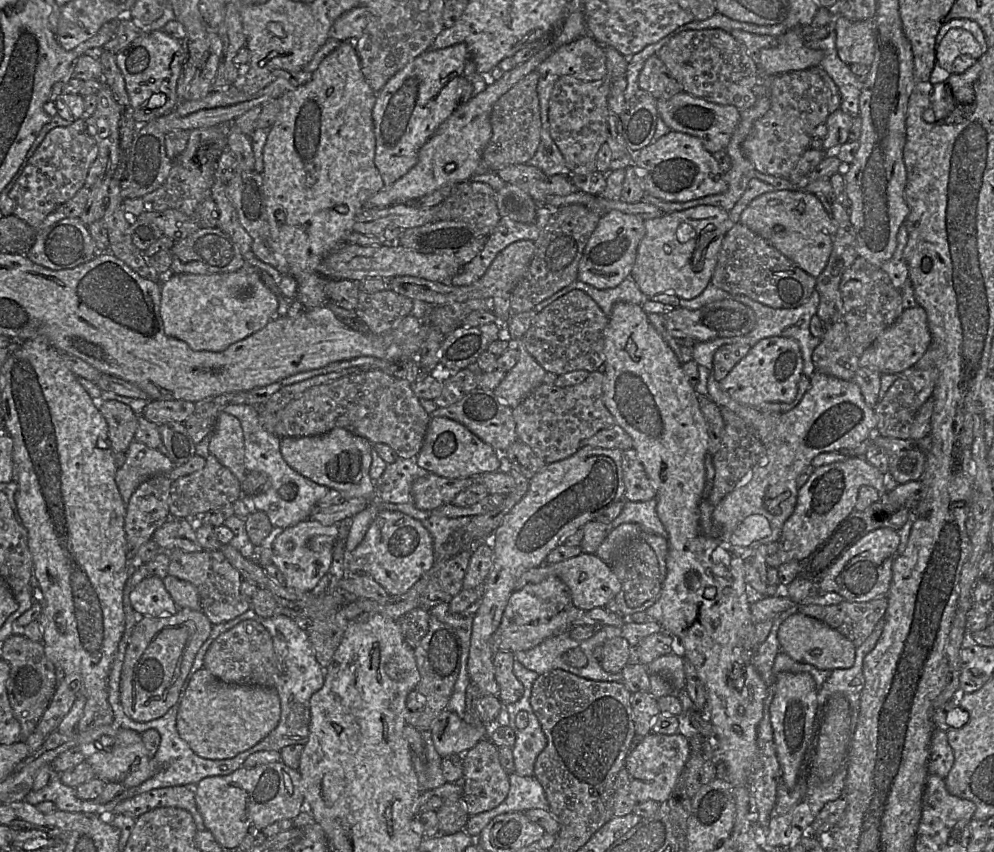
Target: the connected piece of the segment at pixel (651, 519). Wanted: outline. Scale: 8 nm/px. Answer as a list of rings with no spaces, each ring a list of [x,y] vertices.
[[[656,498],[645,502],[625,501],[621,513],[611,522],[612,528],[624,523],[635,523],[643,532],[666,537],[666,530],[656,511]]]

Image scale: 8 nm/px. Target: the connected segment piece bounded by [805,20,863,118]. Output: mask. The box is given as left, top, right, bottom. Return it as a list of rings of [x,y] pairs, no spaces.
[[[834,20],[827,27],[829,34],[826,38],[813,39],[812,35],[805,42],[810,48],[823,51],[824,57],[819,66],[828,73],[839,89],[839,109],[855,118],[860,114],[859,100],[863,83],[838,55]]]

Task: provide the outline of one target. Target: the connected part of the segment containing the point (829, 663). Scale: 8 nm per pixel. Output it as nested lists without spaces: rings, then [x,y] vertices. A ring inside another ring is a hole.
[[[797,612],[789,616],[778,629],[780,648],[797,662],[804,662],[818,669],[848,669],[855,662],[856,647],[854,644],[825,623]]]

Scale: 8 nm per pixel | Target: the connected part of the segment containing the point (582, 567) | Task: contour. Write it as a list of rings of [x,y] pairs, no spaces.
[[[582,552],[578,556],[558,563],[545,562],[538,567],[524,571],[516,581],[515,590],[520,590],[529,583],[540,583],[549,576],[556,576],[564,582],[570,590],[574,606],[584,611],[604,607],[610,600],[615,598],[622,588],[621,582],[611,565],[605,563],[595,553]]]

